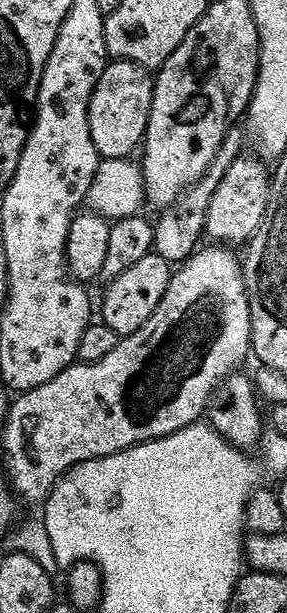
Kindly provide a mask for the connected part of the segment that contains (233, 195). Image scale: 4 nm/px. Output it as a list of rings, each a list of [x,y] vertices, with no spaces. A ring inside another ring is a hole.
[[[242,158],[227,170],[223,182],[219,182],[219,190],[215,190],[215,198],[211,198],[211,206],[207,210],[205,236],[213,239],[217,246],[223,244],[248,245],[249,241],[259,230],[260,224],[267,214],[270,177],[265,176],[261,166],[252,164],[248,158]]]

